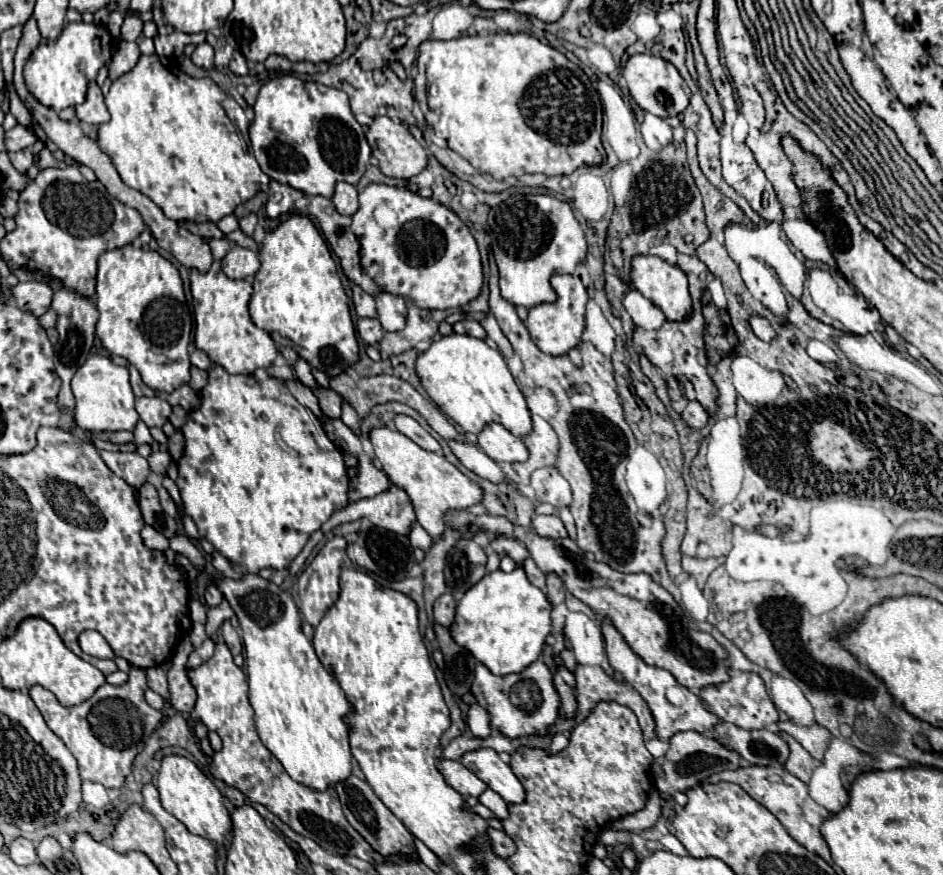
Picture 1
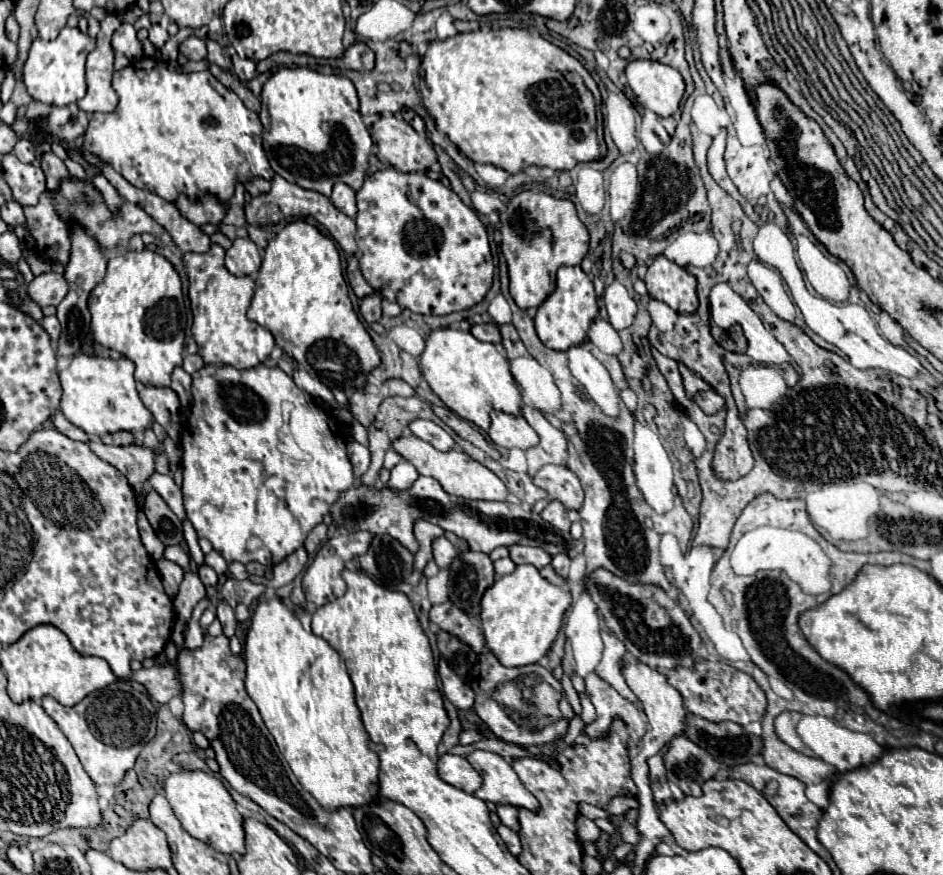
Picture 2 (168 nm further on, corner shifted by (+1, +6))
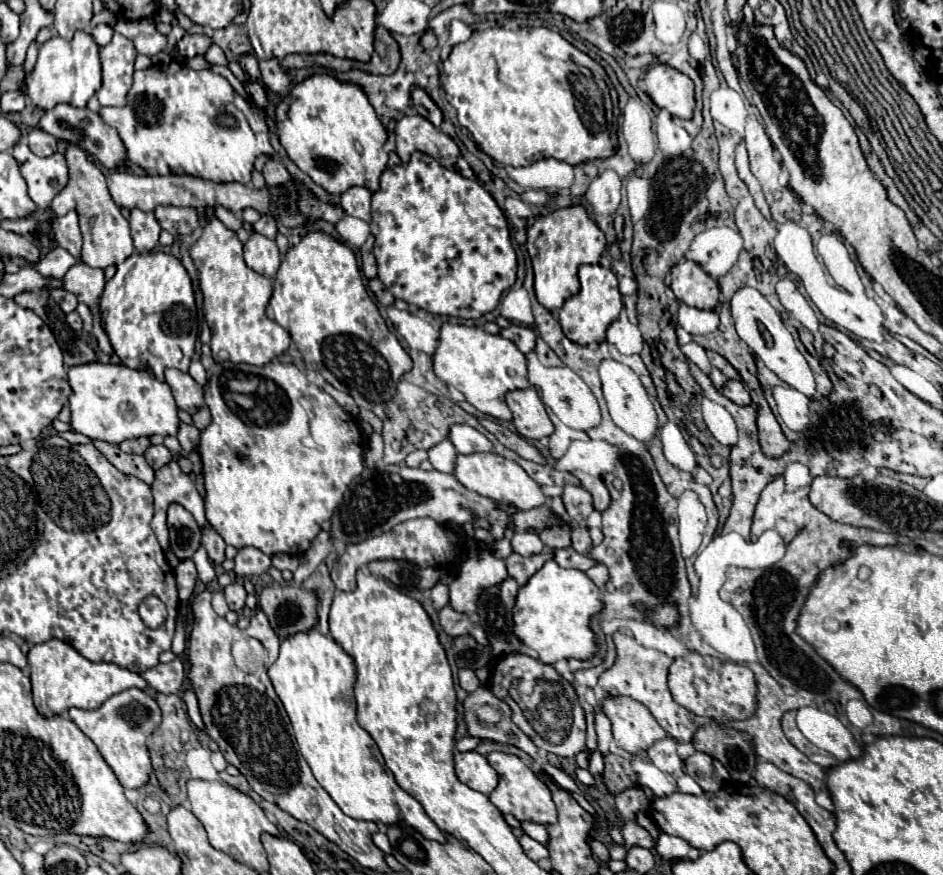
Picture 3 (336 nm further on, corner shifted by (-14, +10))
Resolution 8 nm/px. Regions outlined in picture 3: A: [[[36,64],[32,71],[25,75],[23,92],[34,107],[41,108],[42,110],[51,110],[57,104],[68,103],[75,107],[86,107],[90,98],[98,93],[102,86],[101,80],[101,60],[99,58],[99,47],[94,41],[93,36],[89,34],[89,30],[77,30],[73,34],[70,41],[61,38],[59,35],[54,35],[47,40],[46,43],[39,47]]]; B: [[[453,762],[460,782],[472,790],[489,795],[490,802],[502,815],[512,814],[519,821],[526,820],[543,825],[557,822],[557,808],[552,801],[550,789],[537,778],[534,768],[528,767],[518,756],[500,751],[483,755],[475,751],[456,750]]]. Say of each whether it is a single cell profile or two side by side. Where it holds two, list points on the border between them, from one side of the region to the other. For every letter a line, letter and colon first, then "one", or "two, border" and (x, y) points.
A: one
B: two, border (485, 755), (487, 763), (496, 772), (498, 777), (497, 784), (489, 795)

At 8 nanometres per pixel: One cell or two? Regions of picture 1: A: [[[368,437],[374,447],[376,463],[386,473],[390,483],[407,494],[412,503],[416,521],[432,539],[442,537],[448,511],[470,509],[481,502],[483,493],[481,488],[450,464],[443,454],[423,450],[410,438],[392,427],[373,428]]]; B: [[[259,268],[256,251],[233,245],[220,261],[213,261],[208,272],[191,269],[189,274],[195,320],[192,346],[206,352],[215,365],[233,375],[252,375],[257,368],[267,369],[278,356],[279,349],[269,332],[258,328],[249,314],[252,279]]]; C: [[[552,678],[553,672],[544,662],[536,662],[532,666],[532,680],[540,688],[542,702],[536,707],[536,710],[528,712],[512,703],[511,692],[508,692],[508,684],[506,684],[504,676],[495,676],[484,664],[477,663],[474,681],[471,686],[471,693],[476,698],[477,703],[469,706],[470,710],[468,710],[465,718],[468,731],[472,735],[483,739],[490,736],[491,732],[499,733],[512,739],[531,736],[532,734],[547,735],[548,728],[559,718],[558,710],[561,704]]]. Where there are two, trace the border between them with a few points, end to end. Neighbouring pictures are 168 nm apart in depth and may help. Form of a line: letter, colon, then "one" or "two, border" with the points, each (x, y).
A: one
B: two, border (219, 261), (221, 269), (231, 279), (248, 278), (251, 280)
C: two, border (476, 703), (479, 703), (489, 714), (490, 729), (492, 731)

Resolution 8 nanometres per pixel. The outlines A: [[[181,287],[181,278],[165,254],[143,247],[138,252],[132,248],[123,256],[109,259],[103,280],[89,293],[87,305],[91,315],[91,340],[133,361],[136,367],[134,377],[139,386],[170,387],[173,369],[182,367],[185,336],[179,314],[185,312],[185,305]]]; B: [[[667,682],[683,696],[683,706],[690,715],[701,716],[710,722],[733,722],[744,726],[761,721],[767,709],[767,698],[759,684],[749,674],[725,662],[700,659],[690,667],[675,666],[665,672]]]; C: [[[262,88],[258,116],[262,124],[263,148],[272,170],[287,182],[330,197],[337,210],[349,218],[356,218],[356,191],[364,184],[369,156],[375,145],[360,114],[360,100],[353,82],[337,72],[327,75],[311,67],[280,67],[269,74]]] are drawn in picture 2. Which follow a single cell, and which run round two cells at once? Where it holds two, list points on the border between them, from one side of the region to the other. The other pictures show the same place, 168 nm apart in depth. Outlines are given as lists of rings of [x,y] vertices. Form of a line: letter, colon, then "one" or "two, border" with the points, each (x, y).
A: one
B: one
C: two, border (356, 190), (350, 185), (338, 181), (332, 186), (330, 196)

